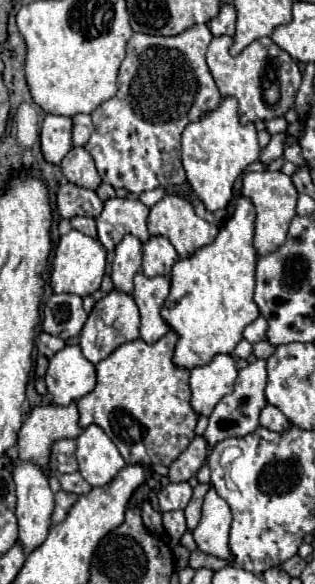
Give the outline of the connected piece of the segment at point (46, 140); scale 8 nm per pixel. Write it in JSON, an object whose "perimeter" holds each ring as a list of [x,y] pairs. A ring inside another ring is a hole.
{"perimeter":[[[48,114],[42,122],[40,140],[44,158],[52,164],[60,164],[60,160],[72,148],[72,118]]]}

